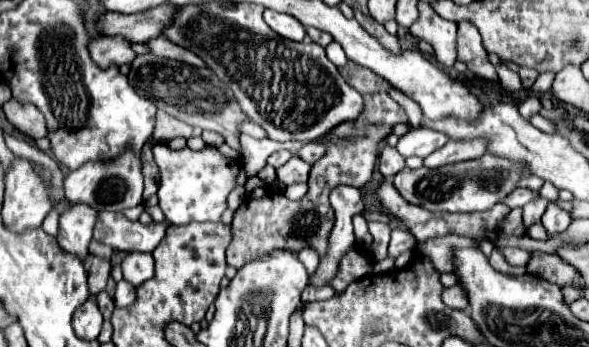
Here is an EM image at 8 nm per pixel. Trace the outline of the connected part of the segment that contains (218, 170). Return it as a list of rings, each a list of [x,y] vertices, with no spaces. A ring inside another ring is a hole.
[[[164,143],[152,147],[154,161],[160,169],[160,209],[164,211],[168,223],[172,225],[188,225],[190,221],[212,221],[218,223],[222,213],[226,211],[226,197],[236,187],[234,179],[240,171],[240,161],[228,159],[216,151],[216,147],[206,145],[202,151],[170,149]]]

